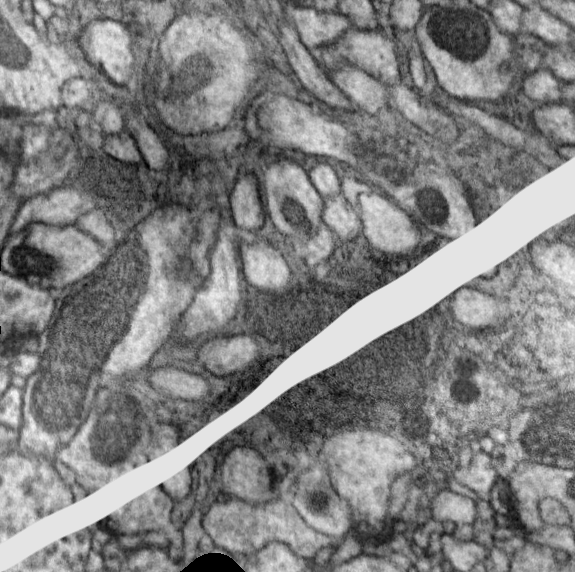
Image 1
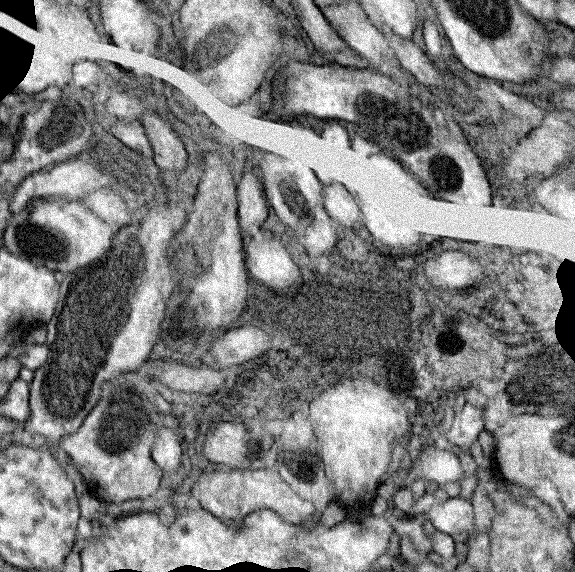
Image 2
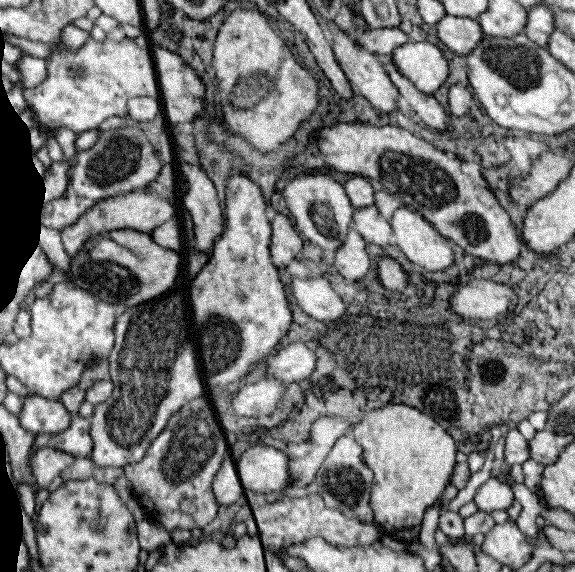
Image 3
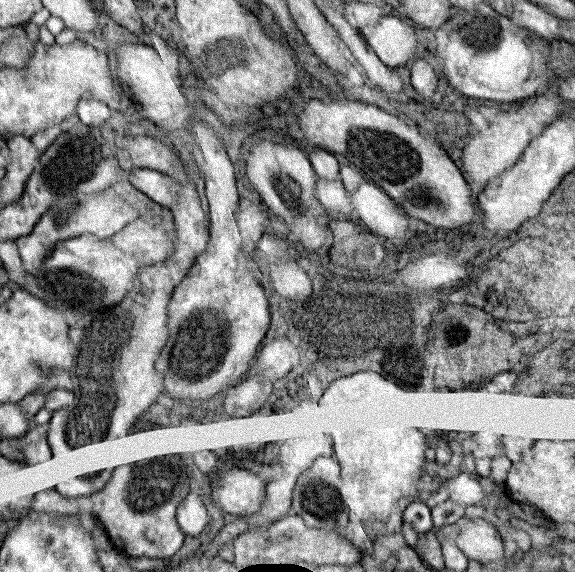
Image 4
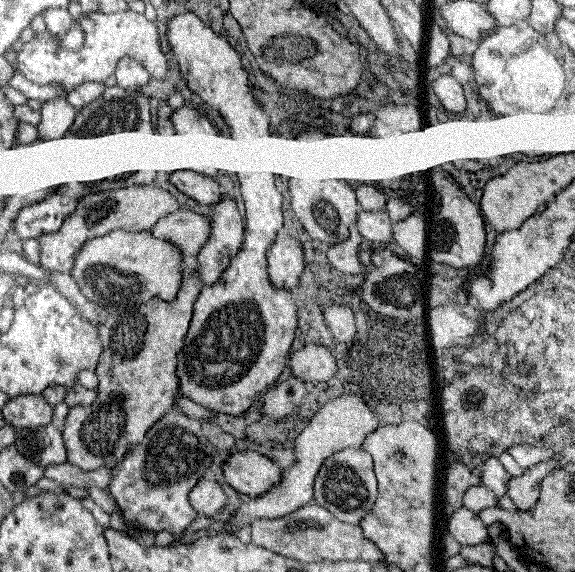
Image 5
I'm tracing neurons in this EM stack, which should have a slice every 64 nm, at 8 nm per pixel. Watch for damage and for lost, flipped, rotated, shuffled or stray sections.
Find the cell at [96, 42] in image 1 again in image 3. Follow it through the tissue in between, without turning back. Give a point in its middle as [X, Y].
[177, 95]

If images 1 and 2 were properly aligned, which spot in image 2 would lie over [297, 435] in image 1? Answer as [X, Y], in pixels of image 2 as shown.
[284, 406]

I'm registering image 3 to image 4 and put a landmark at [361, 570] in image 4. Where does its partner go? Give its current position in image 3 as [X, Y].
[381, 551]

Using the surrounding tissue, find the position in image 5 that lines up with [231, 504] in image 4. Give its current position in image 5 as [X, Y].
[249, 486]

